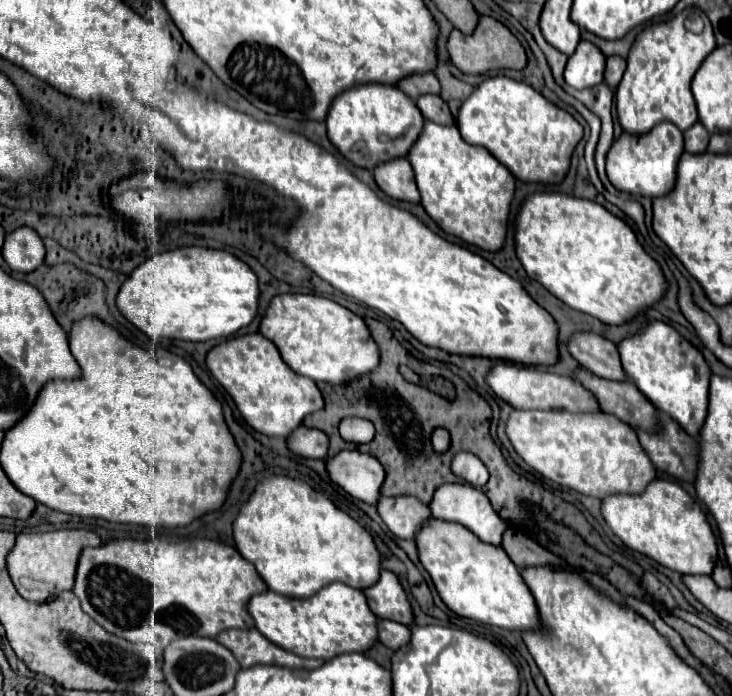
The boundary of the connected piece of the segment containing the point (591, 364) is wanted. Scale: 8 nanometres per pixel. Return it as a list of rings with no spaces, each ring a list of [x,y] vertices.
[[[581,332],[569,342],[569,352],[573,358],[595,376],[605,380],[627,380],[623,372],[617,346],[593,332]]]

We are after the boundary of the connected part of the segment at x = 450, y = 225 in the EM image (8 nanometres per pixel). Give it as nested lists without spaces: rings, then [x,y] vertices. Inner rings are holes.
[[[425,122],[419,140],[409,152],[425,212],[437,226],[481,250],[499,252],[507,236],[507,220],[515,196],[515,176],[485,148],[467,144],[457,126]]]

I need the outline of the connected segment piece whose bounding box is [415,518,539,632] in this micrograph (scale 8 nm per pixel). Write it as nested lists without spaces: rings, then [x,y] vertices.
[[[435,518],[427,520],[427,524],[419,528],[415,542],[421,564],[431,574],[441,600],[455,614],[517,632],[539,628],[539,614],[533,594],[521,578],[519,568],[511,564],[511,558],[501,546],[481,542],[461,524],[447,524]]]

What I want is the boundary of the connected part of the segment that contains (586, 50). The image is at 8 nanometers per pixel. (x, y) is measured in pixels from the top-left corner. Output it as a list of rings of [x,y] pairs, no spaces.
[[[581,40],[577,50],[569,56],[565,68],[565,82],[577,90],[591,88],[603,82],[603,70],[605,70],[603,52],[595,44]]]

